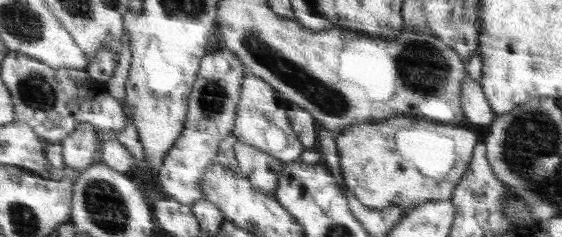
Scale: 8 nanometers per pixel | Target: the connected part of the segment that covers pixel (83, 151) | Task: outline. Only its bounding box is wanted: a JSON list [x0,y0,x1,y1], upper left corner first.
[60,123,100,172]

